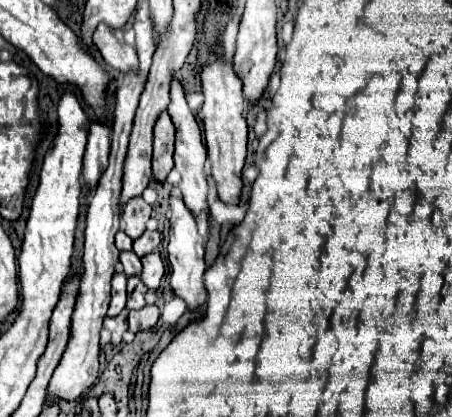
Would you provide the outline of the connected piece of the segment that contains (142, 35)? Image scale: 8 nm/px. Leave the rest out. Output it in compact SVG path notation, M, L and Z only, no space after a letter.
M135 21L133 29L137 33L135 47L139 53L139 71L123 75L117 87L117 99L113 109L113 129L111 129L111 153L109 165L101 173L97 183L95 195L89 203L87 211L87 229L85 229L85 255L83 255L83 275L81 275L81 293L77 293L77 309L73 309L73 325L69 345L51 377L47 399L49 401L73 401L79 399L89 387L93 387L95 379L99 377L99 331L103 319L107 315L109 297L111 297L111 277L115 273L115 263L119 261L119 251L115 249L115 233L119 231L121 221L121 173L125 169L125 153L129 147L129 133L133 129L133 117L137 111L137 101L143 93L147 73L151 67L151 57L155 53L153 45L153 23L151 21Z

